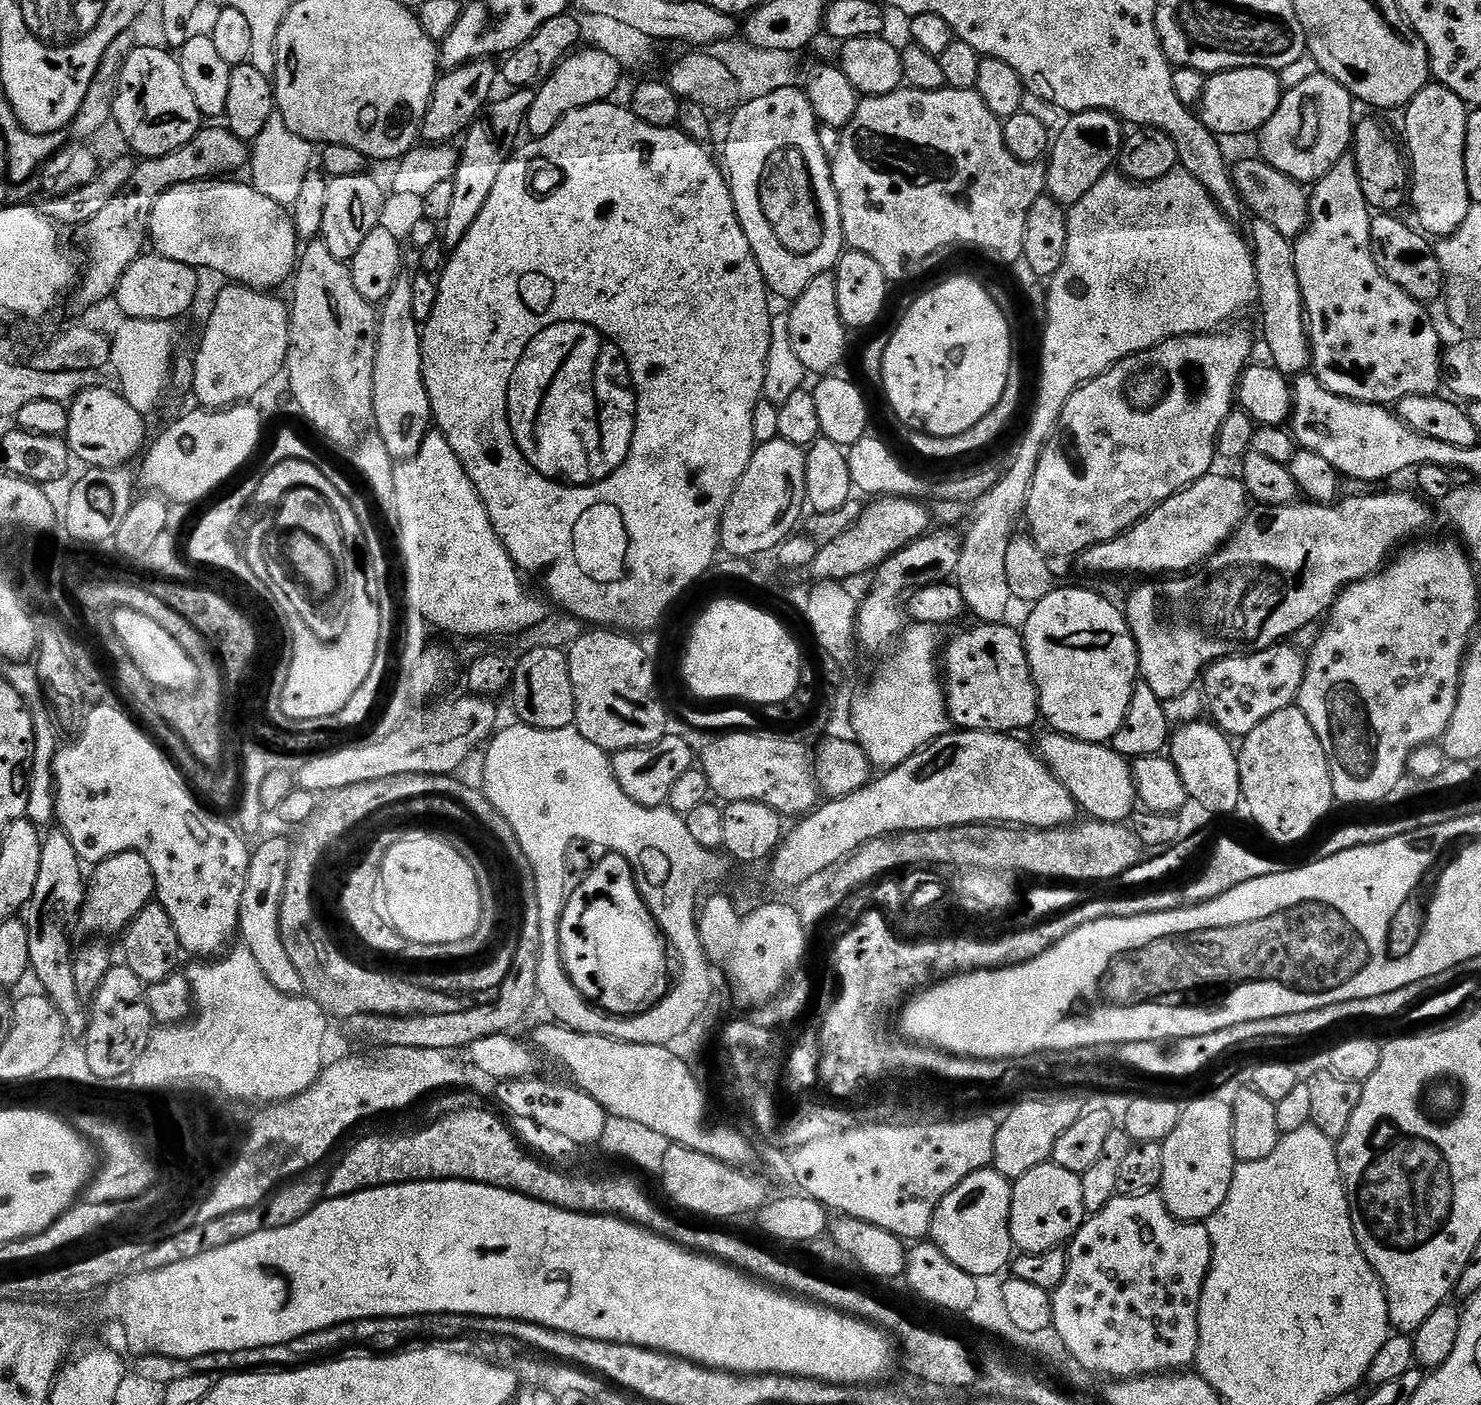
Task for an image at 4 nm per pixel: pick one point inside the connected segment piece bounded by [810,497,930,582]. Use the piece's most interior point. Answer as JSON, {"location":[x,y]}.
{"location":[889,524]}

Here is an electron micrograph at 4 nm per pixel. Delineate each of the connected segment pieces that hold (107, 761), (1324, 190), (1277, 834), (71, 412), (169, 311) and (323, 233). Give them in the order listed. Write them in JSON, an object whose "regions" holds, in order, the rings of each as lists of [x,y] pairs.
{"regions":[[[[111,702],[97,704],[85,715],[83,725],[79,729],[77,738],[73,744],[68,744],[57,751],[54,758],[54,778],[56,779],[56,819],[62,831],[68,835],[70,842],[74,842],[74,850],[78,850],[81,861],[85,865],[95,866],[101,860],[110,858],[114,854],[123,852],[137,852],[150,862],[150,870],[154,870],[156,879],[155,899],[170,914],[170,922],[174,922],[174,930],[178,930],[181,949],[185,953],[193,952],[196,958],[216,958],[229,951],[230,945],[237,939],[240,927],[240,907],[242,906],[242,893],[246,890],[246,878],[248,877],[248,867],[252,861],[250,844],[243,840],[230,825],[224,820],[219,820],[212,812],[207,812],[202,805],[196,801],[197,793],[190,787],[189,781],[183,772],[176,767],[163,747],[147,731],[144,732],[123,712],[120,708],[115,708]]],[[[1351,155],[1342,159],[1330,169],[1322,179],[1311,185],[1308,197],[1308,224],[1302,235],[1295,237],[1292,249],[1294,250],[1294,266],[1298,274],[1298,286],[1302,286],[1302,302],[1304,303],[1304,315],[1308,325],[1308,341],[1312,343],[1311,371],[1318,377],[1320,384],[1334,394],[1342,398],[1357,400],[1363,404],[1382,404],[1385,406],[1399,405],[1402,398],[1407,396],[1435,396],[1442,388],[1442,344],[1440,348],[1440,332],[1432,321],[1429,309],[1418,303],[1402,286],[1394,286],[1386,274],[1374,262],[1372,253],[1372,239],[1370,238],[1370,226],[1374,212],[1366,202],[1366,194],[1362,194],[1362,182],[1356,173],[1356,161]]],[[[1299,706],[1283,708],[1278,714],[1270,714],[1262,726],[1254,726],[1241,744],[1240,794],[1253,822],[1280,844],[1306,839],[1327,818],[1336,800],[1326,750],[1322,750],[1310,718]]],[[[97,386],[78,394],[68,408],[68,448],[73,457],[79,463],[81,460],[88,468],[118,468],[127,465],[132,462],[128,460],[141,455],[149,439],[148,428],[144,425],[145,413],[134,410],[134,406],[130,406],[130,402],[126,402],[124,395],[115,387],[104,387]]],[[[145,254],[143,256],[139,256],[138,259],[136,259],[136,261],[134,261],[134,263],[131,264],[130,267],[128,267],[128,269],[125,270],[122,274],[122,278],[120,279],[120,281],[118,282],[118,286],[116,287],[114,304],[117,304],[117,306],[125,312],[123,315],[130,320],[170,320],[176,322],[179,321],[179,316],[186,315],[187,312],[195,306],[196,295],[198,295],[200,292],[200,276],[201,273],[197,271],[197,269],[186,266],[186,262],[174,262],[174,258],[166,258],[165,256],[159,254]]],[[[359,172],[349,176],[334,176],[328,181],[326,214],[322,218],[320,236],[329,247],[330,254],[345,262],[351,262],[354,254],[358,254],[362,242],[366,242],[370,235],[370,230],[381,227],[386,192],[380,189],[380,184],[374,177],[368,175]]]]}

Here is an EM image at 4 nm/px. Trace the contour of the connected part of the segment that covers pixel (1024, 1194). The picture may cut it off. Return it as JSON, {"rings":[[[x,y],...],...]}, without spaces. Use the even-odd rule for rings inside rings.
{"rings":[[[1051,1162],[1039,1164],[1012,1184],[1012,1205],[1010,1206],[1010,1234],[1013,1245],[1020,1252],[1049,1252],[1051,1248],[1067,1245],[1086,1219],[1082,1202],[1082,1182],[1079,1175]]]}

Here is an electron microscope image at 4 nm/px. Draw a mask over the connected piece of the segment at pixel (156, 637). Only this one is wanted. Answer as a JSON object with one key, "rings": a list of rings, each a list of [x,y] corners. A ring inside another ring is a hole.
{"rings":[[[118,607],[112,614],[112,620],[113,630],[129,651],[130,658],[157,689],[167,690],[169,693],[188,694],[199,685],[202,670],[190,658],[190,654],[186,654],[177,637],[162,630],[162,626],[154,622],[154,618],[146,618],[146,614],[138,614],[129,608]]]}

